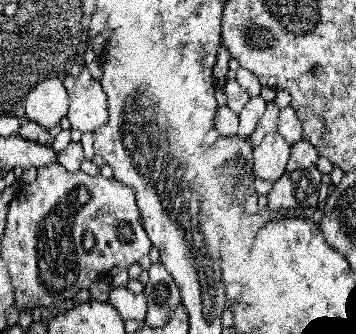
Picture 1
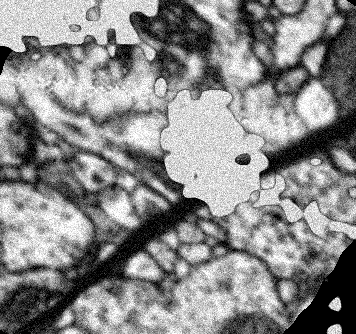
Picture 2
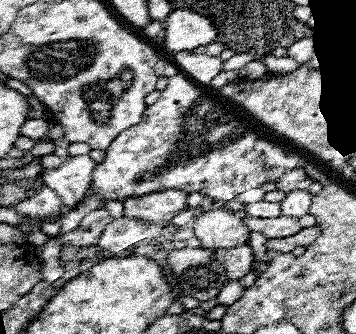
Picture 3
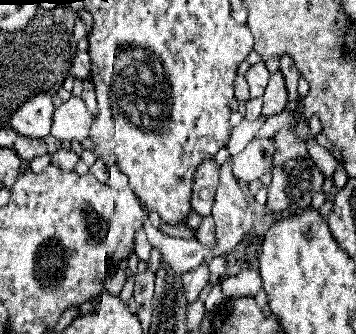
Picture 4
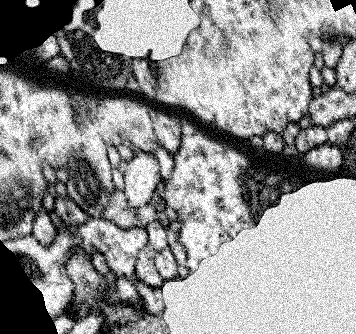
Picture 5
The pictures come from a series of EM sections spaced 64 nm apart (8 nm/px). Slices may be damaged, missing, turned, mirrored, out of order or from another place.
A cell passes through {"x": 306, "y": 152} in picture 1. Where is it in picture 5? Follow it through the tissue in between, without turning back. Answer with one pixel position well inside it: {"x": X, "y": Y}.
{"x": 119, "y": 211}

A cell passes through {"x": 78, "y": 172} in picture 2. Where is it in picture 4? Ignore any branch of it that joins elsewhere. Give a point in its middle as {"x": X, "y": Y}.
{"x": 206, "y": 233}

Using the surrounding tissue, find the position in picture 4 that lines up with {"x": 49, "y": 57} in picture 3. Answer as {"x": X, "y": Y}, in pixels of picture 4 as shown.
{"x": 46, "y": 274}

